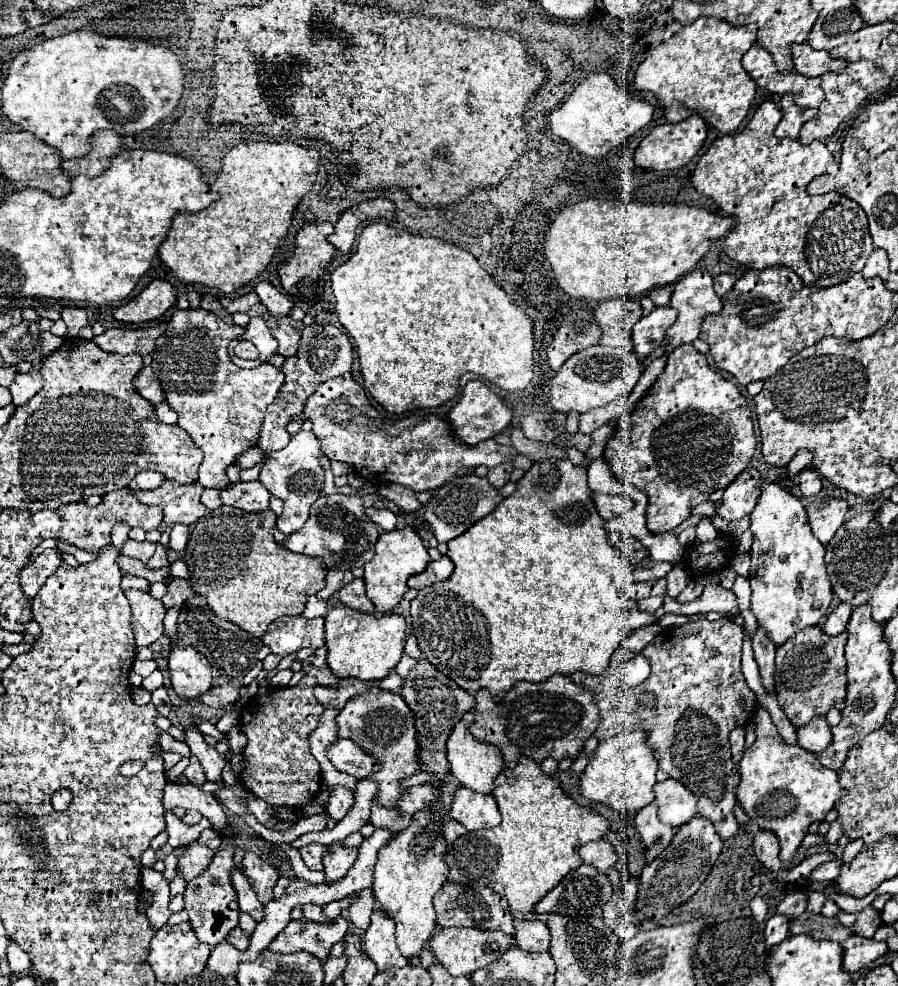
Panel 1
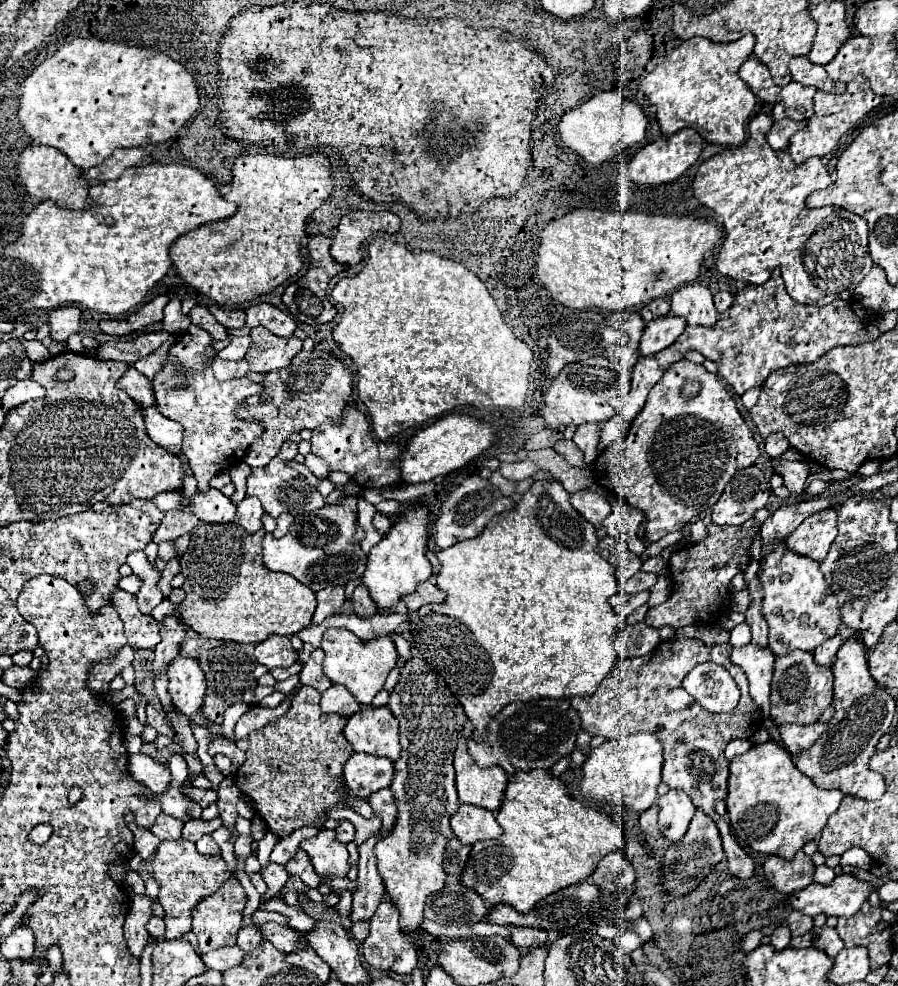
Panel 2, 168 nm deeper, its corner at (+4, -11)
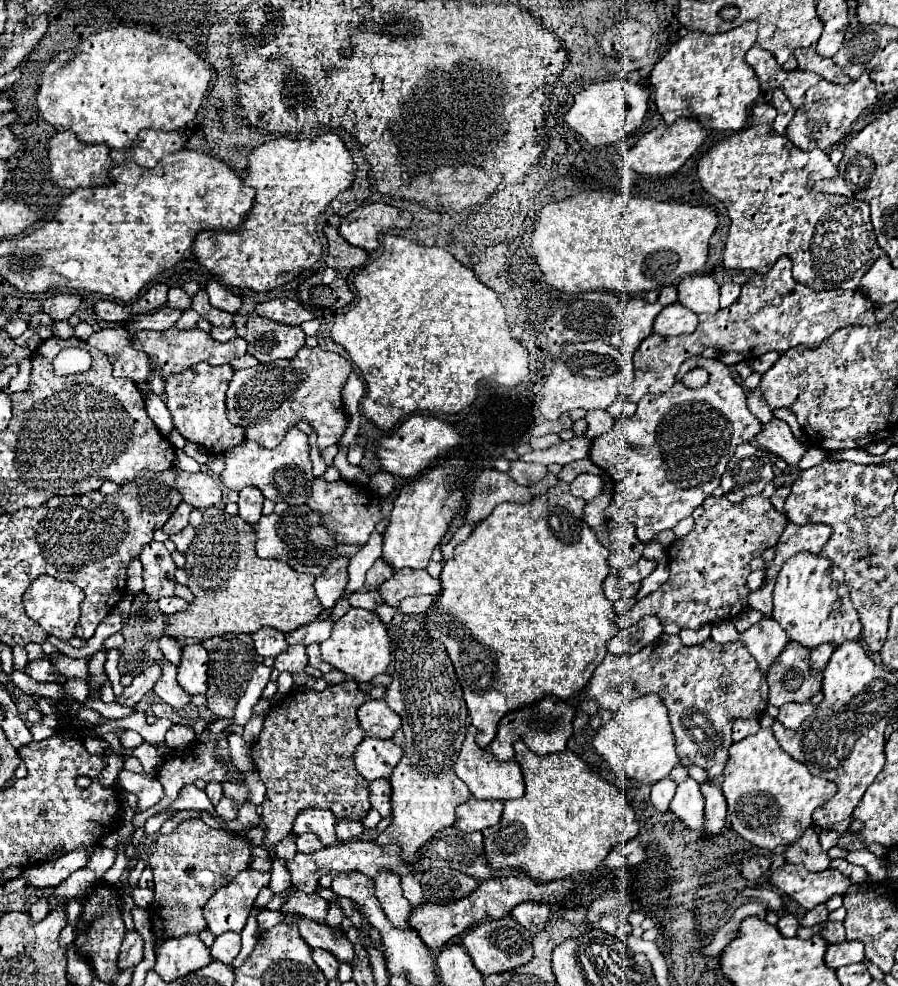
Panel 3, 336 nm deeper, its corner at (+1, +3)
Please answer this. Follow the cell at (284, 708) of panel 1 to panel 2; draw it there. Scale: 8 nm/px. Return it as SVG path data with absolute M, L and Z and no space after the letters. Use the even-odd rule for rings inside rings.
M302 686L300 692L292 698L292 704L282 718L266 724L264 728L248 736L250 748L246 750L244 764L236 770L234 780L238 784L238 790L248 798L250 806L256 810L256 814L266 822L268 830L276 832L278 836L288 836L290 832L302 826L312 824L320 828L324 824L324 812L330 806L346 804L338 794L338 788L344 786L342 766L352 756L350 744L342 736L344 724L346 718L338 714L322 714L318 704L318 692L312 686Z

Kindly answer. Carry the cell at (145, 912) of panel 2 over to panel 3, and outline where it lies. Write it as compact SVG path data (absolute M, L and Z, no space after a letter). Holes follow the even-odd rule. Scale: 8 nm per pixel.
M127 932L125 942L119 952L119 970L135 966L143 960L143 940L139 932Z

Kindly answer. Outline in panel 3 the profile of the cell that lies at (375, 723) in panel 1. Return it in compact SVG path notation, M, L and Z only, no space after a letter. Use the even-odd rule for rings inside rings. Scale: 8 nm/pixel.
M369 698L357 712L359 724L365 728L367 736L373 738L393 738L395 730L401 726L399 714L395 714L385 700Z

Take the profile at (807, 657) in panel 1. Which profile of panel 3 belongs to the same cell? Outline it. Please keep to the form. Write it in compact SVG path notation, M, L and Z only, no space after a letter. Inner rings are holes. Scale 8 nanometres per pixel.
M787 642L777 662L767 670L769 704L809 702L809 698L821 690L821 680L823 678L813 678L813 674L809 674L809 648Z

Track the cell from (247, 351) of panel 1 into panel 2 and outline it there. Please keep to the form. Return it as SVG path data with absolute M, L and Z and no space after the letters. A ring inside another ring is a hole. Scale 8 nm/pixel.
M262 326L252 328L250 336L252 336L252 346L250 352L246 354L246 360L252 372L266 374L272 370L282 370L302 350L300 338L296 336L280 338Z

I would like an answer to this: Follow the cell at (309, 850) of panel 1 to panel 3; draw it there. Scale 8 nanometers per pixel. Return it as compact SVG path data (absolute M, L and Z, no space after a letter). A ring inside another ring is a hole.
M307 832L307 834L297 836L297 850L299 850L299 852L309 854L309 852L317 852L317 850L321 850L321 848L325 848L325 846L321 844L321 840L319 840L315 834Z

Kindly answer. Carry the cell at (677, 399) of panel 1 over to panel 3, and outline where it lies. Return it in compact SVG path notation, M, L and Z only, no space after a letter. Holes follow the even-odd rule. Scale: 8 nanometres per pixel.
M703 356L683 362L679 370L679 382L675 382L673 390L665 394L647 394L639 402L633 416L617 420L609 432L593 438L589 458L593 464L603 468L615 482L615 494L611 504L605 508L605 516L617 522L621 522L622 518L622 524L635 524L637 538L641 542L649 542L657 532L671 530L677 522L691 516L691 512L701 506L701 502L711 496L711 492L719 486L721 474L725 472L733 450L743 442L751 442L761 430L761 422L757 416L751 414L745 398L745 390L733 380L731 372L723 362ZM693 368L705 368L709 372L709 382L697 390L691 390L681 382L681 376L691 372Z

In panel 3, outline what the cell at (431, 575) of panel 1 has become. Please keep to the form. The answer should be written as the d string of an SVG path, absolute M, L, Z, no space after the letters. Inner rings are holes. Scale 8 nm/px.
M403 568L393 574L387 582L381 584L379 594L389 606L399 606L399 602L407 596L419 596L419 594L439 594L441 582L437 578L431 578L427 570L411 570Z

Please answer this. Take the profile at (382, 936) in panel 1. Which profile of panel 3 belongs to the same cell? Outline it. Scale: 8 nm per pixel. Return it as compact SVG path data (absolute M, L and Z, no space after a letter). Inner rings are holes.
M381 870L375 880L375 894L387 916L387 920L397 928L409 928L411 904L401 894L401 878L391 870Z

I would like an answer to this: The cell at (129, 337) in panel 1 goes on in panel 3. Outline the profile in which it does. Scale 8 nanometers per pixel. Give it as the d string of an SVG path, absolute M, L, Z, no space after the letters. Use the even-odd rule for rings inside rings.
M163 306L163 308L155 310L155 314L147 314L139 322L133 322L127 330L131 334L133 334L133 330L167 330L181 318L181 314L183 314L183 310Z

